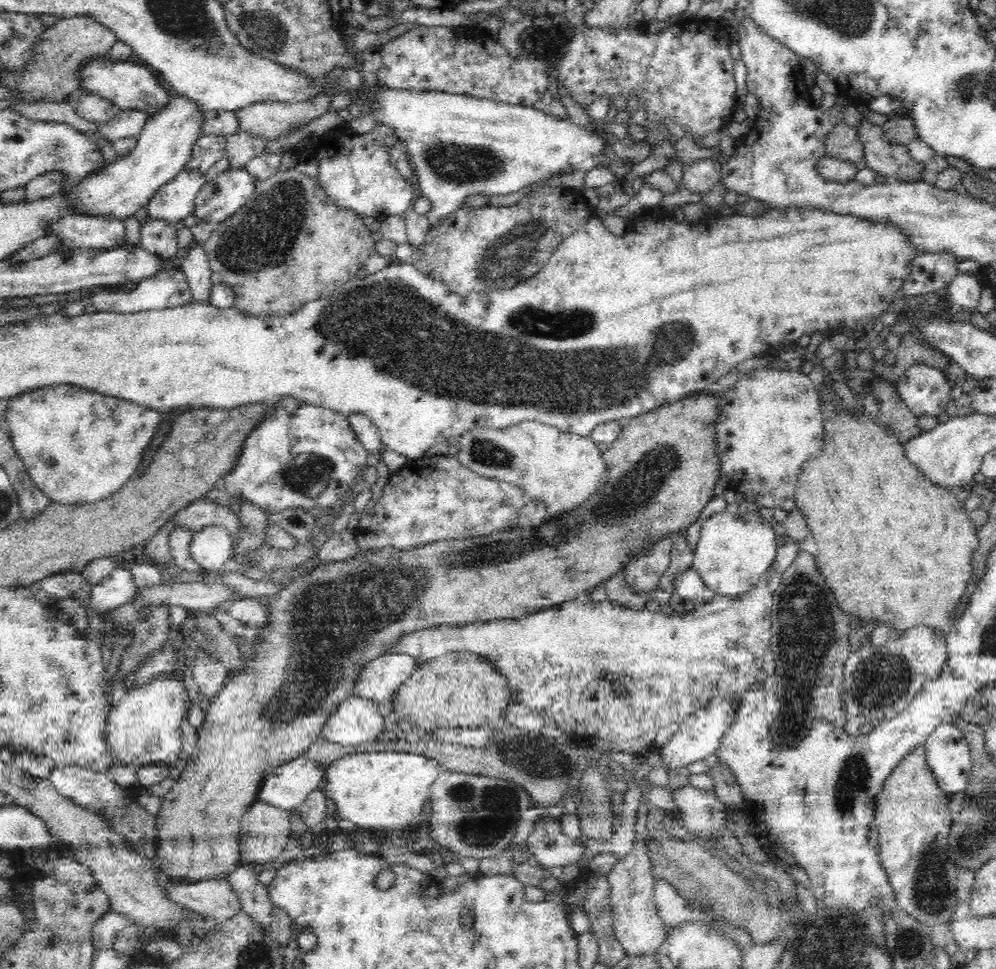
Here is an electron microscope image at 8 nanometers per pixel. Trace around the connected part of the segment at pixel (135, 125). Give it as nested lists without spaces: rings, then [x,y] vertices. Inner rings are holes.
[[[121,109],[116,116],[100,125],[98,134],[102,134],[104,140],[109,140],[112,143],[126,136],[137,136],[148,118],[148,114],[144,111]]]

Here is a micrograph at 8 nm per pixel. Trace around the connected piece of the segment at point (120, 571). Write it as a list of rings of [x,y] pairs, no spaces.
[[[116,566],[106,578],[92,587],[90,608],[98,615],[116,610],[130,601],[136,588],[130,569]]]

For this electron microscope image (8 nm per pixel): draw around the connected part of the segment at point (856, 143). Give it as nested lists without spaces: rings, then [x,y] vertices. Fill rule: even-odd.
[[[848,124],[834,125],[827,136],[828,157],[857,163],[864,158],[864,143],[858,138],[857,127]]]

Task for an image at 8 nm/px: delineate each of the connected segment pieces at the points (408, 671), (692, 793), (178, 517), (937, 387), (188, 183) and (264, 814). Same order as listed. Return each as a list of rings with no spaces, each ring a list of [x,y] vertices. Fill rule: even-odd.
[[[385,652],[364,665],[351,694],[375,703],[392,702],[418,665],[412,656]]]
[[[684,786],[674,791],[674,802],[680,810],[679,821],[682,828],[691,832],[716,833],[717,829],[724,828],[724,805],[717,800],[712,791],[703,791],[694,786]]]
[[[208,498],[196,499],[172,518],[174,528],[198,532],[204,526],[223,524],[232,534],[240,530],[240,519],[226,504]]]
[[[916,363],[895,382],[897,391],[908,408],[919,417],[923,414],[940,416],[950,400],[950,384],[942,371]]]
[[[196,171],[179,172],[168,184],[164,184],[145,206],[146,216],[171,225],[188,218],[194,212],[196,196],[206,176]]]
[[[266,801],[252,803],[241,818],[240,848],[245,864],[264,868],[277,863],[277,858],[281,856],[290,840],[290,814],[291,811],[268,804]]]

